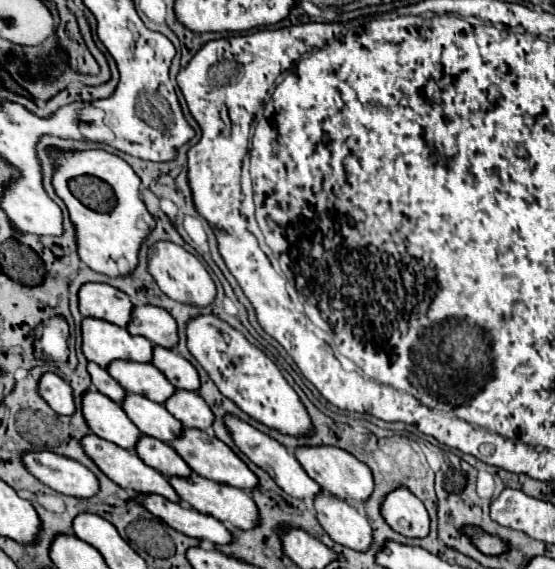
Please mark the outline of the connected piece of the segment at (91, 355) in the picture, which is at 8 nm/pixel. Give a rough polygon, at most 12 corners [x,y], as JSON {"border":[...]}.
{"border":[[82,319],[82,353],[108,367],[112,359],[150,363],[142,335]]}

